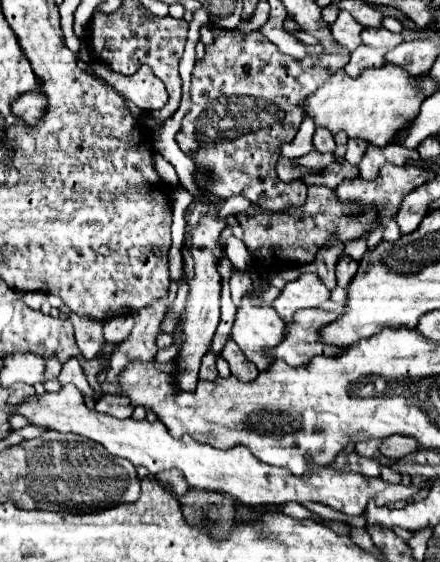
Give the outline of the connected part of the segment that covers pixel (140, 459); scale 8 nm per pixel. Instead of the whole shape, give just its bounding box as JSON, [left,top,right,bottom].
[17,384,419,516]

